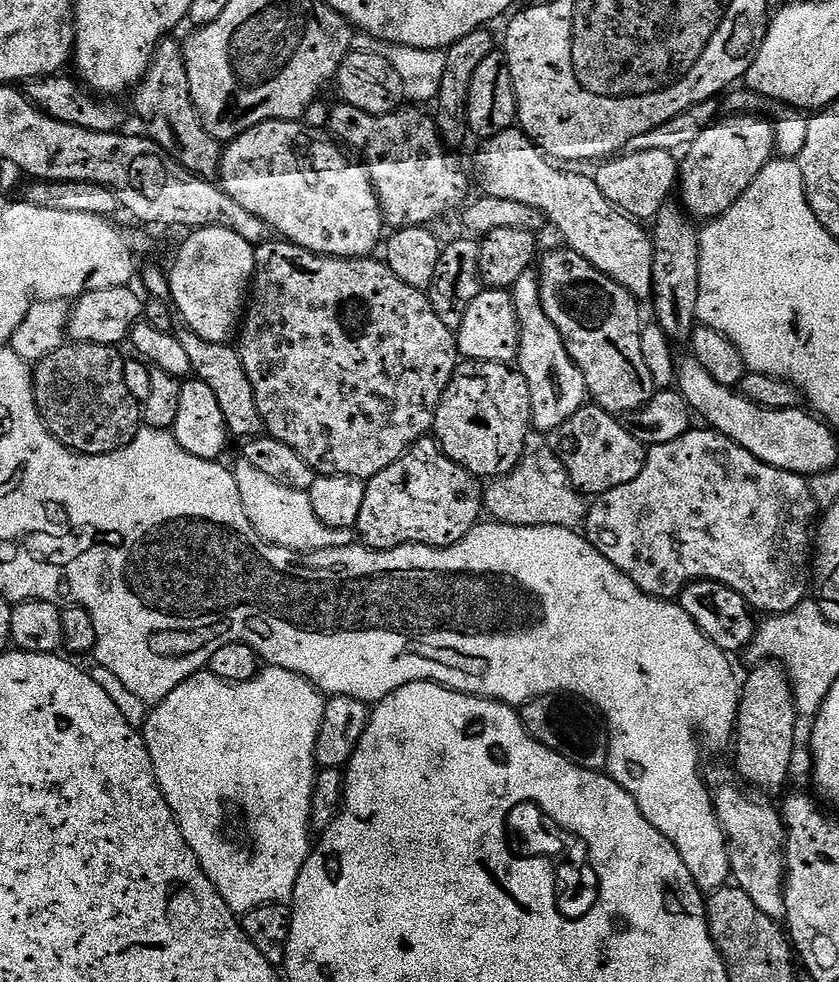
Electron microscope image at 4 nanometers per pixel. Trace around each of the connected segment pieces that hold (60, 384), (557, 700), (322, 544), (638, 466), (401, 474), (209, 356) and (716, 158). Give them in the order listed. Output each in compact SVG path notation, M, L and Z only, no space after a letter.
M65 342L46 354L41 360L35 361L32 372L32 389L36 399L36 408L40 411L40 417L44 419L44 425L48 432L67 448L73 444L73 452L84 450L82 454L87 456L101 456L106 454L104 448L112 451L116 447L116 420L132 420L132 401L136 398L126 388L123 366L125 357L120 357L121 349L110 344L77 344Z
M551 692L548 696L534 696L519 709L524 729L542 746L562 754L574 766L598 772L608 767L608 725L594 705L581 696L566 692Z
M243 458L237 459L232 471L246 518L264 540L296 552L317 552L322 549L341 548L345 544L346 530L328 527L320 522L307 491L291 489L278 483Z
M585 406L578 410L554 433L554 451L562 462L570 482L576 491L588 498L595 498L634 482L642 472L646 446L626 430L623 423L613 413L604 408Z
M425 436L415 441L398 461L365 483L365 494L358 520L355 524L359 541L365 547L394 549L406 544L429 545L432 548L449 548L475 527L482 514L482 490L477 477L446 455L435 437Z
M180 326L174 335L186 350L190 358L190 366L195 379L201 380L214 390L214 398L218 398L218 406L222 406L222 418L226 418L226 426L233 437L259 437L264 432L264 423L258 414L258 406L254 402L254 392L251 390L250 379L243 368L242 358L231 343L215 344L198 338L188 327Z
M728 114L725 117L725 120L702 129L697 134L696 141L687 145L683 153L684 160L682 156L678 164L678 196L680 192L680 200L685 208L683 211L700 222L715 220L723 212L730 210L730 206L738 202L738 198L742 198L750 182L758 178L758 174L768 165L769 160L773 159L776 152L774 130L769 121L759 120L761 117L756 114Z

